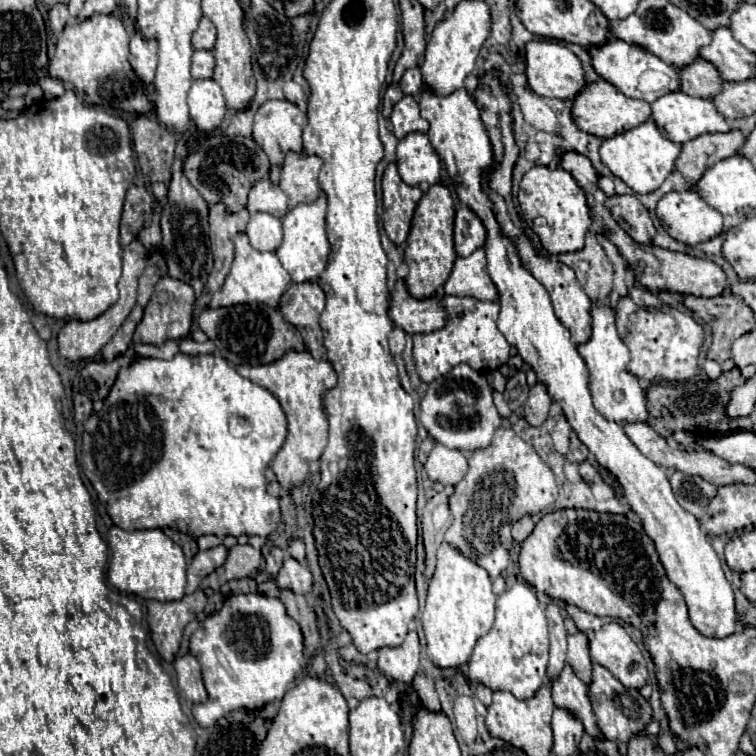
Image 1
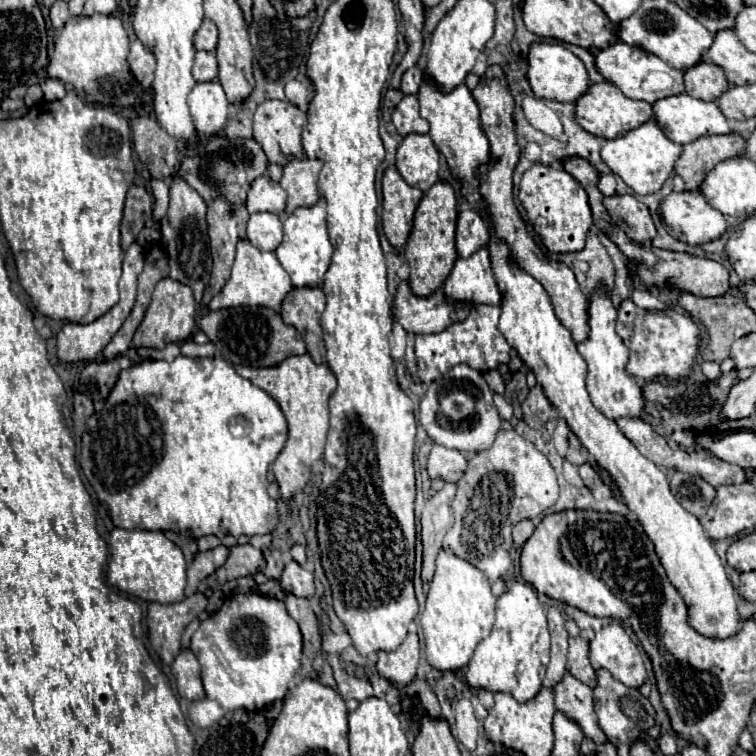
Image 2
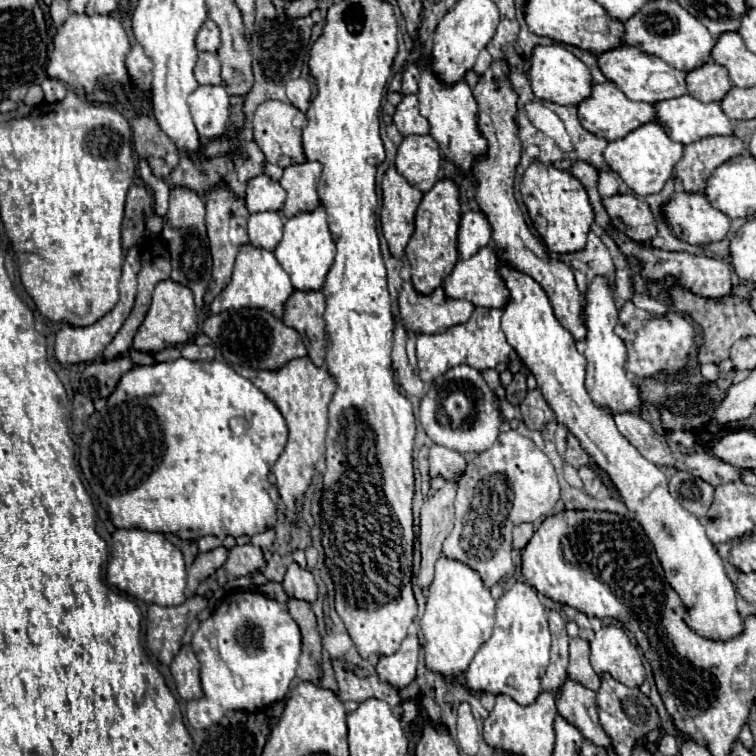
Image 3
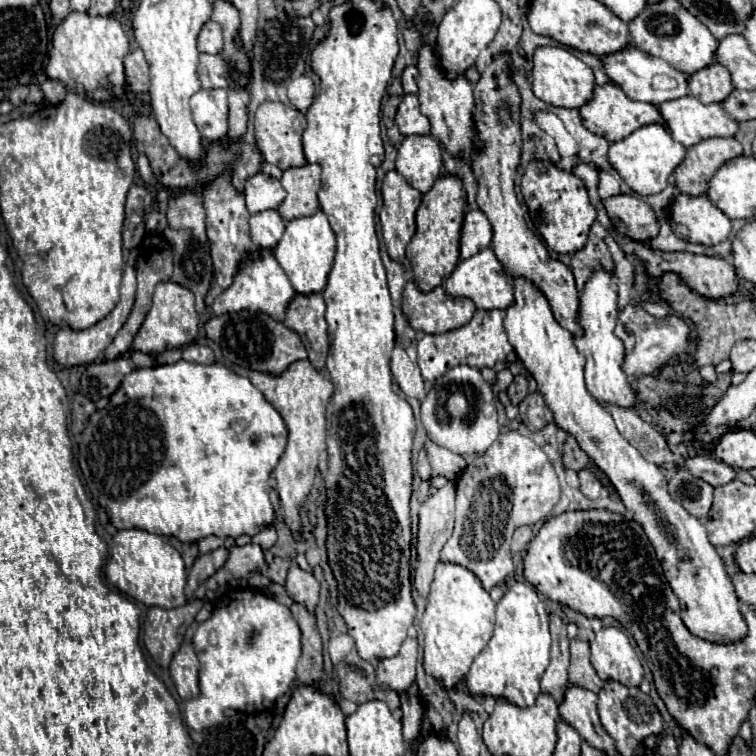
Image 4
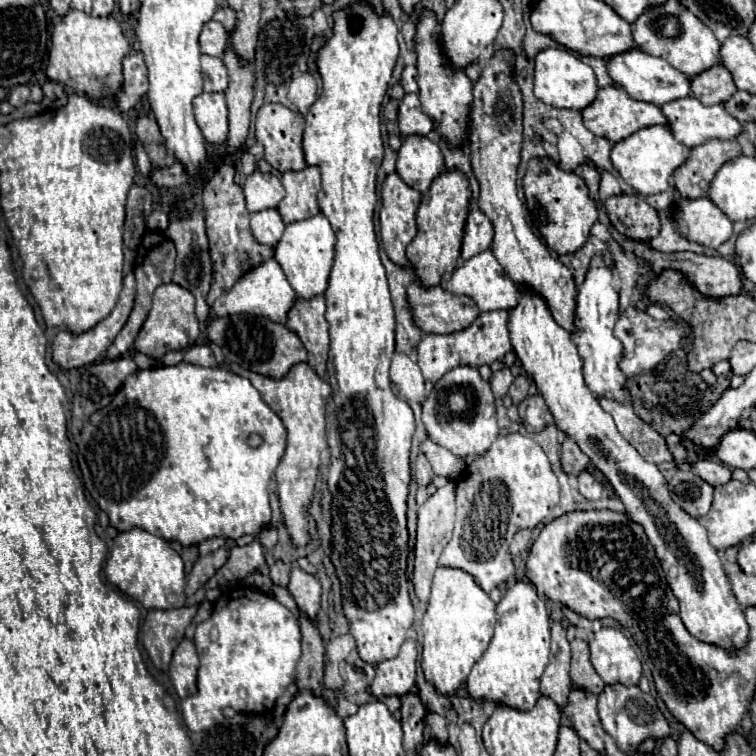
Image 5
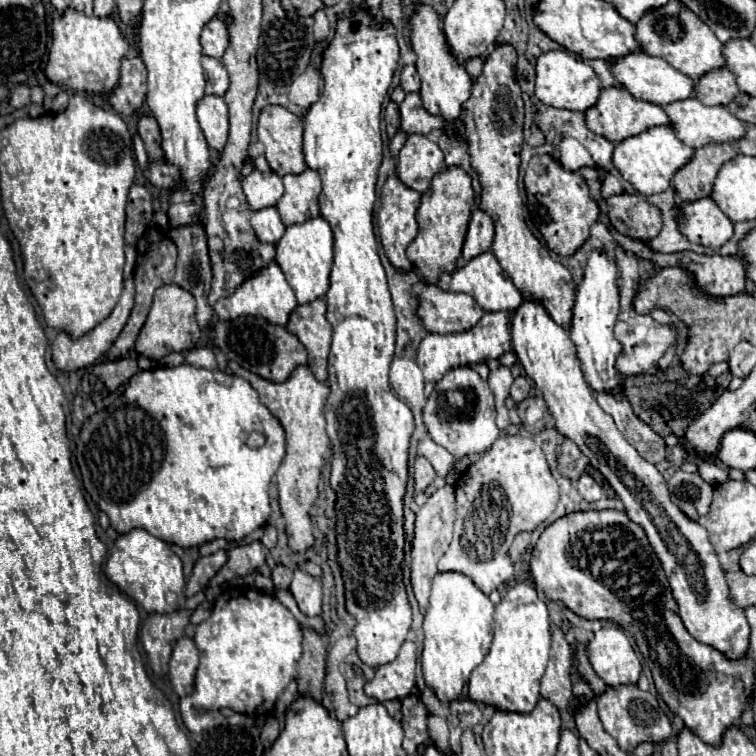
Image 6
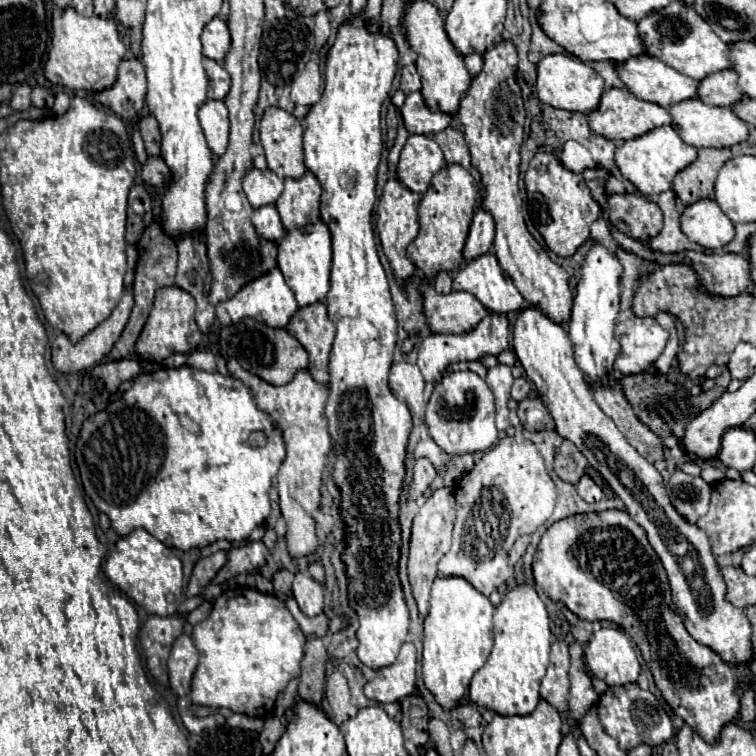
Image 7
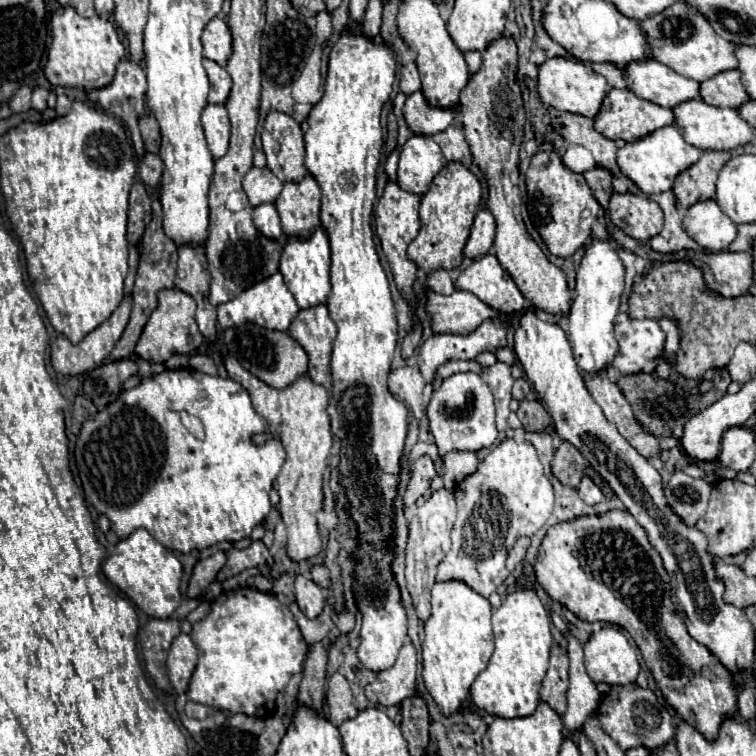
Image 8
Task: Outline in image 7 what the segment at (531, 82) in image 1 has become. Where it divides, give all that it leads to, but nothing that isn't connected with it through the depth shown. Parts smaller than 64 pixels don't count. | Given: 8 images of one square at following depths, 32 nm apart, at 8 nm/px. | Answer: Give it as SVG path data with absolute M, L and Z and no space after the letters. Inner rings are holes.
M552 54L552 56L544 56L544 60L538 62L536 90L542 104L568 112L582 112L588 116L592 110L598 108L606 86L604 86L604 78L598 76L588 64L580 62L578 58L566 54Z

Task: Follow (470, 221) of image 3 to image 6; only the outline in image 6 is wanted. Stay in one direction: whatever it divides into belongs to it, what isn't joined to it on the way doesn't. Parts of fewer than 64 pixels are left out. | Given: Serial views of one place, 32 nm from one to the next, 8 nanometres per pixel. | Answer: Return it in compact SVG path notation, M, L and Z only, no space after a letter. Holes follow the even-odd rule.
M474 208L470 224L468 224L464 248L462 248L462 258L468 262L474 256L480 256L480 252L488 252L492 246L492 240L494 240L492 218L480 208Z

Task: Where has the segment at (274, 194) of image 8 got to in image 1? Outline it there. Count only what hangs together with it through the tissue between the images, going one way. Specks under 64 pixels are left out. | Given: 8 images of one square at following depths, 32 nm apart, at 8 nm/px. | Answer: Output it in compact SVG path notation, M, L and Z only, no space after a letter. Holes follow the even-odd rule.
M268 178L256 182L248 194L248 212L268 212L276 218L282 218L288 212L288 196L278 184L272 184Z

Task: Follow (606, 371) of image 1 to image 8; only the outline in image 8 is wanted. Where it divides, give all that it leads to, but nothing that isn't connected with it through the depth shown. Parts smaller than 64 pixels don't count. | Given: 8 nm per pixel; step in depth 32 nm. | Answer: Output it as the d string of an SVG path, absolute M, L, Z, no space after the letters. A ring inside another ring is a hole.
M592 236L586 254L576 272L576 298L570 308L570 330L568 338L574 350L574 360L580 370L596 372L606 368L618 352L618 342L614 338L614 316L618 314L620 296L624 292L624 264L608 240Z

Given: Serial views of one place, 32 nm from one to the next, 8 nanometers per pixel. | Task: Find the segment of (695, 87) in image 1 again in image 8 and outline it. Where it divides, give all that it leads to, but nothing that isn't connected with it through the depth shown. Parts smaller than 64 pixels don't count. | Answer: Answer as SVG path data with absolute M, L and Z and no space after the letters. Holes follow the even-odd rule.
M738 70L720 72L714 78L702 82L700 96L706 104L718 108L740 108L740 104L750 100L748 92L744 92L744 84L740 84Z

